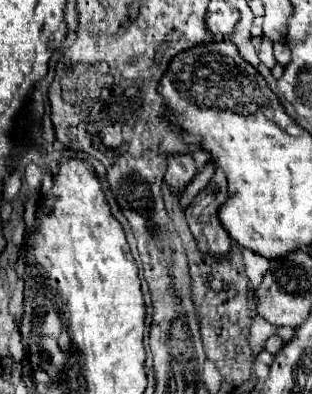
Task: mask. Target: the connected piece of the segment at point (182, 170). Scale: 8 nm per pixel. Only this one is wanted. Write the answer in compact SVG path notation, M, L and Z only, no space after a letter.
M170 157L164 181L172 193L180 193L196 177L196 173L192 157Z

